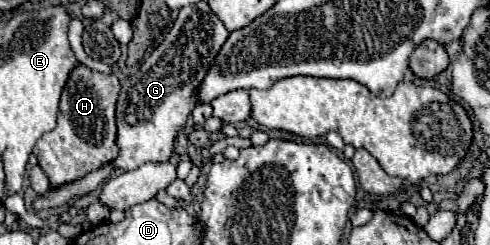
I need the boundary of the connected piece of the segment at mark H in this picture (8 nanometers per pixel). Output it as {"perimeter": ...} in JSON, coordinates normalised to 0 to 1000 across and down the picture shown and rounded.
{"perimeter":[[[157,261],[157,278],[149,278],[124,384],[116,514],[104,539],[88,547],[67,612],[80,645],[80,678],[92,694],[108,759],[145,751],[182,702],[222,669],[243,629],[243,604],[235,588],[239,392],[243,327],[231,302],[206,302],[178,278],[173,261]]]}

